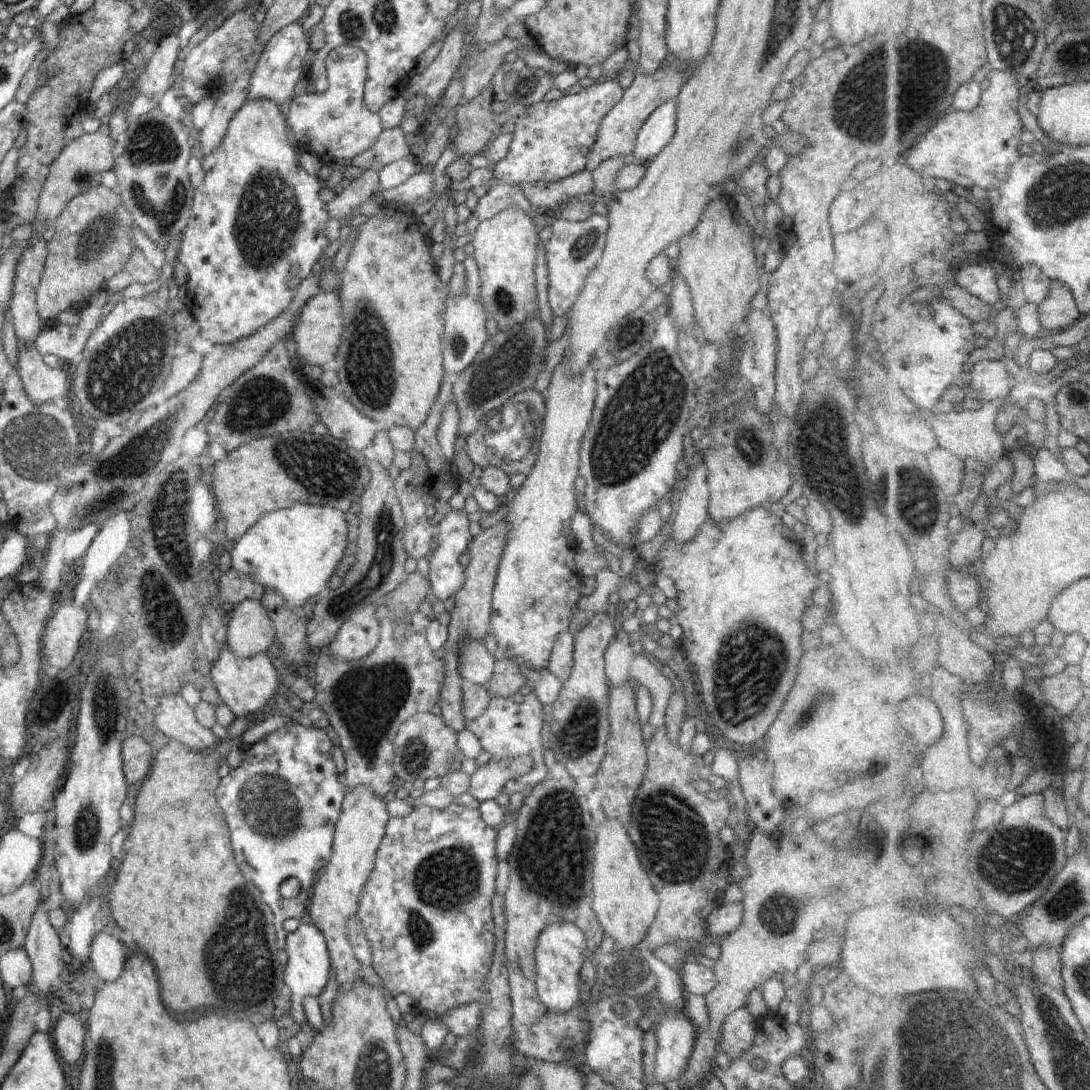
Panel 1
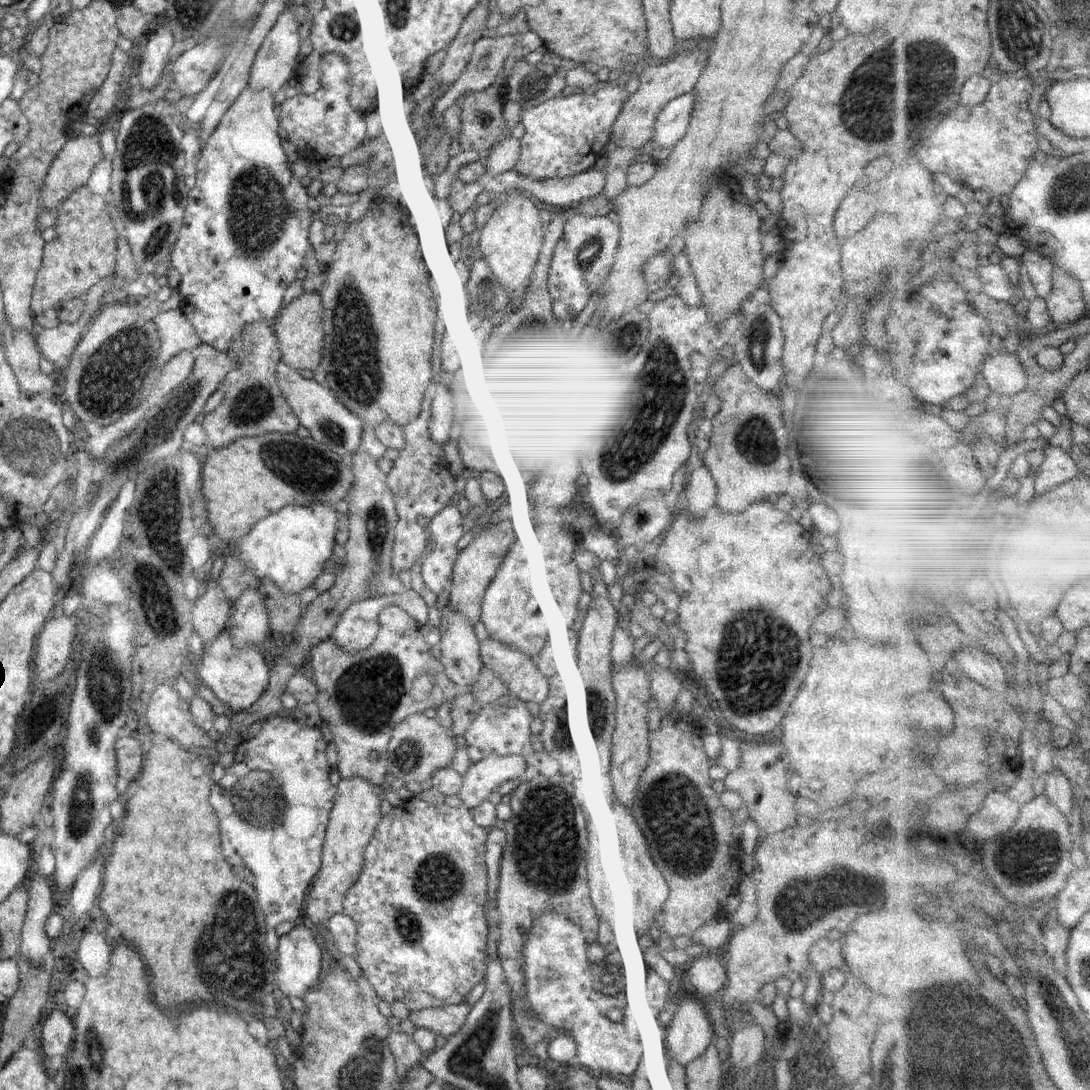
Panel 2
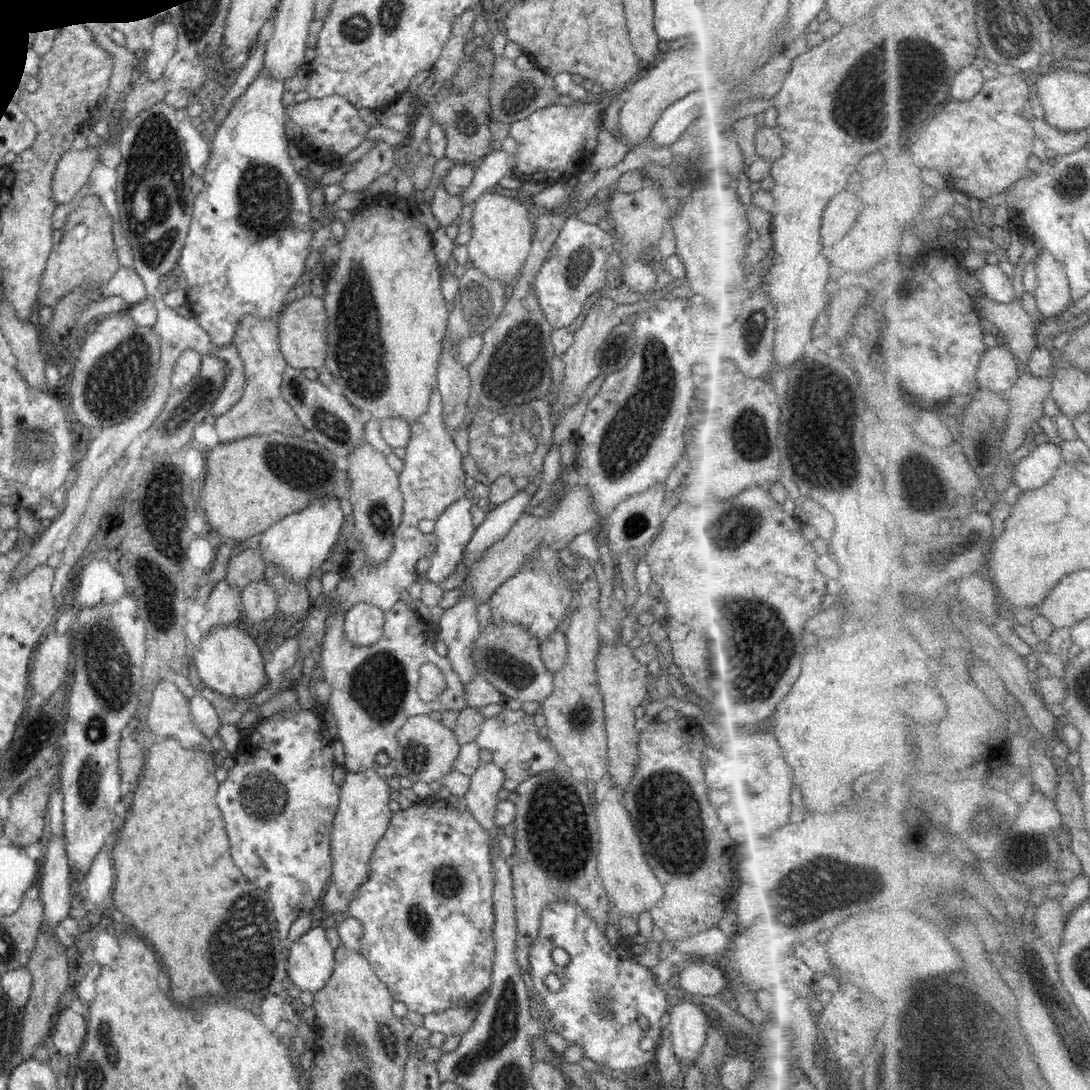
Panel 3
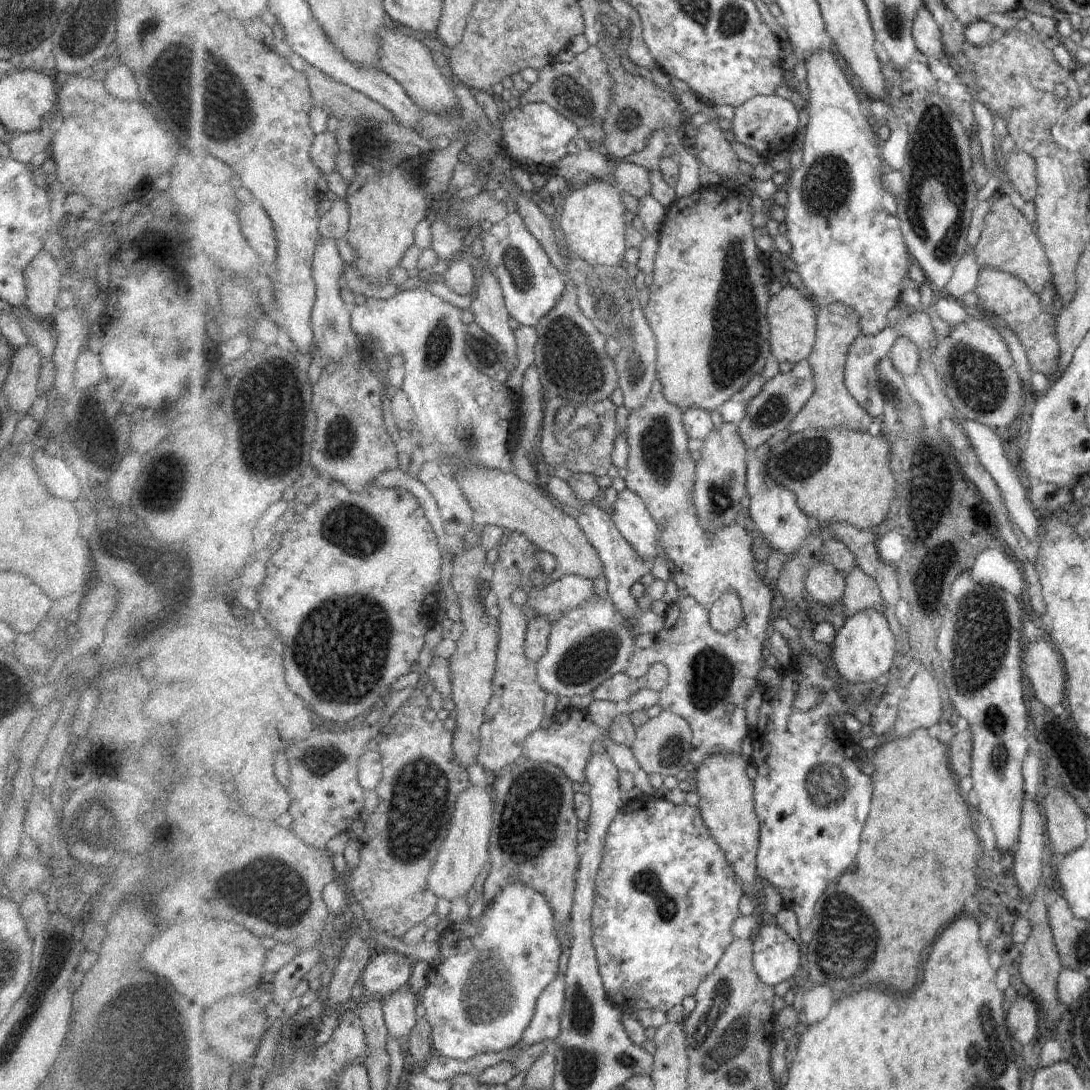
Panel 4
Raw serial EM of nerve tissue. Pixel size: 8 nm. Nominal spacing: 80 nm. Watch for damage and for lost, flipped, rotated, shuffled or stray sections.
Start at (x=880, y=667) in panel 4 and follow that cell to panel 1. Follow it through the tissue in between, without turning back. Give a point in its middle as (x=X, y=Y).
(x=247, y=685)

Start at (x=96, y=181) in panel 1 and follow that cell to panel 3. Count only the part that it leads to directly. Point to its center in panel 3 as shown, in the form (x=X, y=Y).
(x=74, y=169)

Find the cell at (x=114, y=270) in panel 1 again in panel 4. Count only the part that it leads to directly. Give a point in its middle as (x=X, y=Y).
(x=1007, y=242)

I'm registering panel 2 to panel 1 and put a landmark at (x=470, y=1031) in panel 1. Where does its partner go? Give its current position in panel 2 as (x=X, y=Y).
(x=460, y=1034)

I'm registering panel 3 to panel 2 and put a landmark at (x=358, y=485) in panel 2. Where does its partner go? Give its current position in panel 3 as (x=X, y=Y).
(x=366, y=488)

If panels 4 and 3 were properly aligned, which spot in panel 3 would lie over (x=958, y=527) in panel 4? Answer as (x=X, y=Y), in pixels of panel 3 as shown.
(x=131, y=532)

